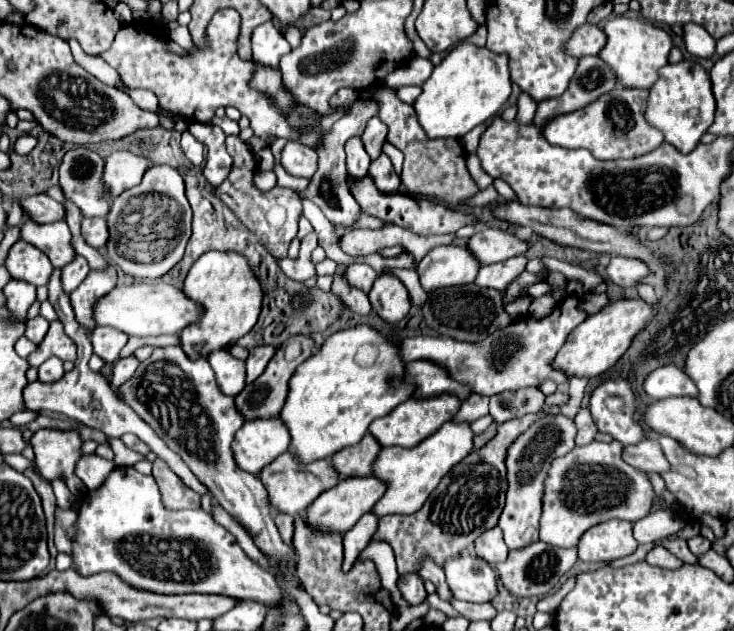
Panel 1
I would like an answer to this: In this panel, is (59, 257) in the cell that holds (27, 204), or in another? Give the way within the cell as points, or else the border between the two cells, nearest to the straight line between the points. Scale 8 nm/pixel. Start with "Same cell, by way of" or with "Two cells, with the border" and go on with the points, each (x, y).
Two cells, with the border (25, 219), (31, 220), (31, 222), (40, 225), (65, 220)

